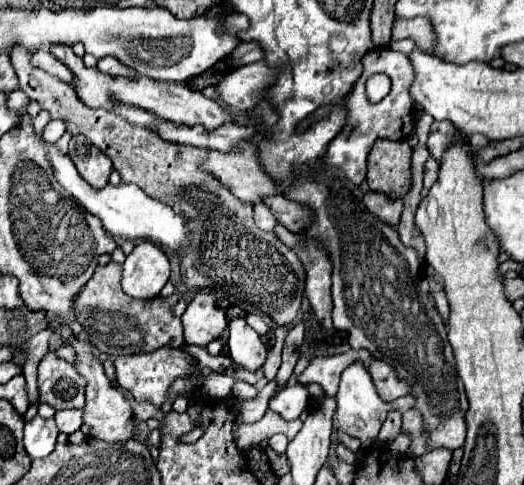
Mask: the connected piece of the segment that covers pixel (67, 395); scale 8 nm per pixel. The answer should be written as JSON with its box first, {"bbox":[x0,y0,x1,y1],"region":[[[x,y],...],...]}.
{"bbox":[38,350,86,410],"region":[[[48,350],[38,364],[38,390],[40,402],[50,404],[54,410],[84,408],[86,380],[74,364],[56,356],[56,350]]]}

